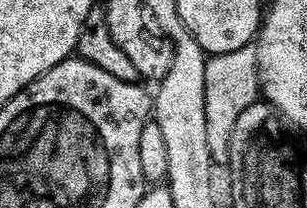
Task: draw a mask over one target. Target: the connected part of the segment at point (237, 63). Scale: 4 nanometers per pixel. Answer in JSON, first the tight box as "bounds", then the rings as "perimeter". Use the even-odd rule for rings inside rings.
{"bounds":[204,44,259,167],"perimeter":[[[256,44],[244,45],[238,51],[212,54],[207,59],[204,76],[204,111],[206,112],[208,150],[211,151],[214,164],[221,167],[228,164],[231,133],[234,131],[235,122],[247,107],[258,100],[259,94]]]}

